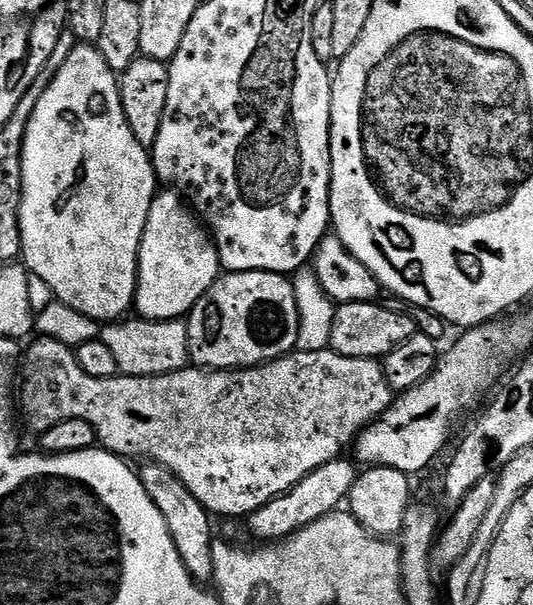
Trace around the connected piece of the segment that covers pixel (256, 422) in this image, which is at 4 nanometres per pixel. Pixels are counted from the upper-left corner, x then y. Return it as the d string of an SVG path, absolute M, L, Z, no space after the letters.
M39 337L32 340L31 343L32 345L28 349L26 346L21 357L21 384L17 389L17 397L21 402L22 420L23 417L27 420L28 427L35 432L35 435L42 435L45 431L49 431L49 427L57 427L57 423L61 423L65 419L85 419L85 423L89 423L95 428L98 444L108 453L116 454L124 459L139 457L138 459L143 461L155 461L159 465L169 467L169 471L173 471L173 475L177 475L177 479L181 479L181 483L185 483L185 487L189 487L189 491L193 491L197 503L201 503L207 508L207 512L216 518L250 518L252 513L256 513L265 503L269 503L269 499L287 493L297 483L301 483L301 479L305 479L305 475L317 471L317 467L330 461L340 460L346 454L343 452L346 449L348 452L352 448L353 442L360 432L374 425L379 416L391 406L393 400L393 390L387 381L387 372L384 371L378 360L370 357L365 359L343 357L339 353L334 353L329 347L312 353L296 351L285 357L278 357L276 361L269 361L265 365L257 365L249 369L188 367L156 377L120 375L109 379L93 379L93 375L85 375L85 371L81 371L81 363L77 363L75 350L69 348L65 343L57 343L57 339L48 337Z

